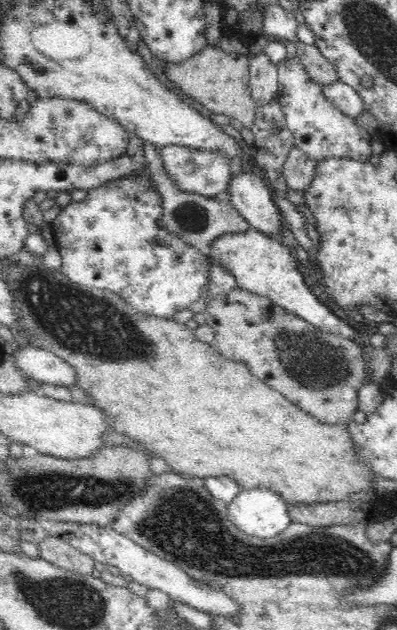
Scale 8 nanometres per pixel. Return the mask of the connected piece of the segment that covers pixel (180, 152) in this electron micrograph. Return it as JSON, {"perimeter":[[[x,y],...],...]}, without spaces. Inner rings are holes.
{"perimeter":[[[169,145],[158,149],[163,160],[163,168],[167,170],[169,178],[177,184],[177,187],[183,193],[199,194],[215,199],[218,193],[226,191],[231,172],[229,172],[230,161],[225,154],[181,145]]]}

